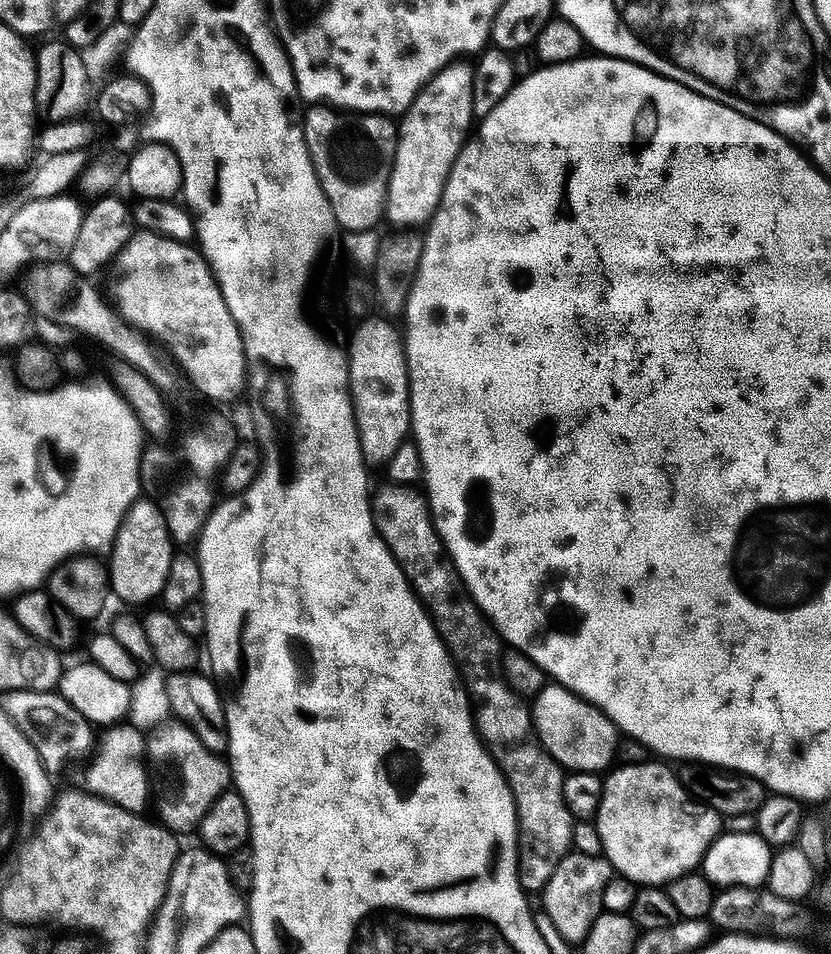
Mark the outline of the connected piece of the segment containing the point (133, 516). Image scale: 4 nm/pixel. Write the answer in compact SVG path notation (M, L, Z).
M137 498L122 518L112 544L112 564L107 565L111 595L128 604L144 604L155 596L157 599L163 593L166 578L170 574L170 562L174 555L172 540L173 533L169 532L166 518L156 501L152 498Z

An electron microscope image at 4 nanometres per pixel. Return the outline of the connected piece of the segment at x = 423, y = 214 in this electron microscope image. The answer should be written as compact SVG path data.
M453 62L424 83L424 87L414 98L414 102L398 120L396 138L396 157L388 183L388 197L384 203L384 216L396 226L424 226L436 213L446 178L458 158L461 148L469 139L468 127L474 124L472 115L472 71L473 65L468 62Z

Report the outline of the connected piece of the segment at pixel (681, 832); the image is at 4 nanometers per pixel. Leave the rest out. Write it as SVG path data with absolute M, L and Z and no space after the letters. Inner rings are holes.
M652 763L620 764L620 772L609 771L602 780L600 805L594 817L596 829L602 838L604 859L612 863L619 875L632 880L637 886L664 886L669 880L699 869L708 848L722 832L722 817L710 805L697 802L690 792L688 797L687 790L667 768L667 763Z

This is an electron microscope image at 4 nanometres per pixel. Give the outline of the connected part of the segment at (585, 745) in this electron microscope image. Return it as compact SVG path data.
M555 682L545 683L538 695L531 697L532 728L540 744L561 768L568 772L603 773L618 756L618 729L601 708L595 708L576 692Z

